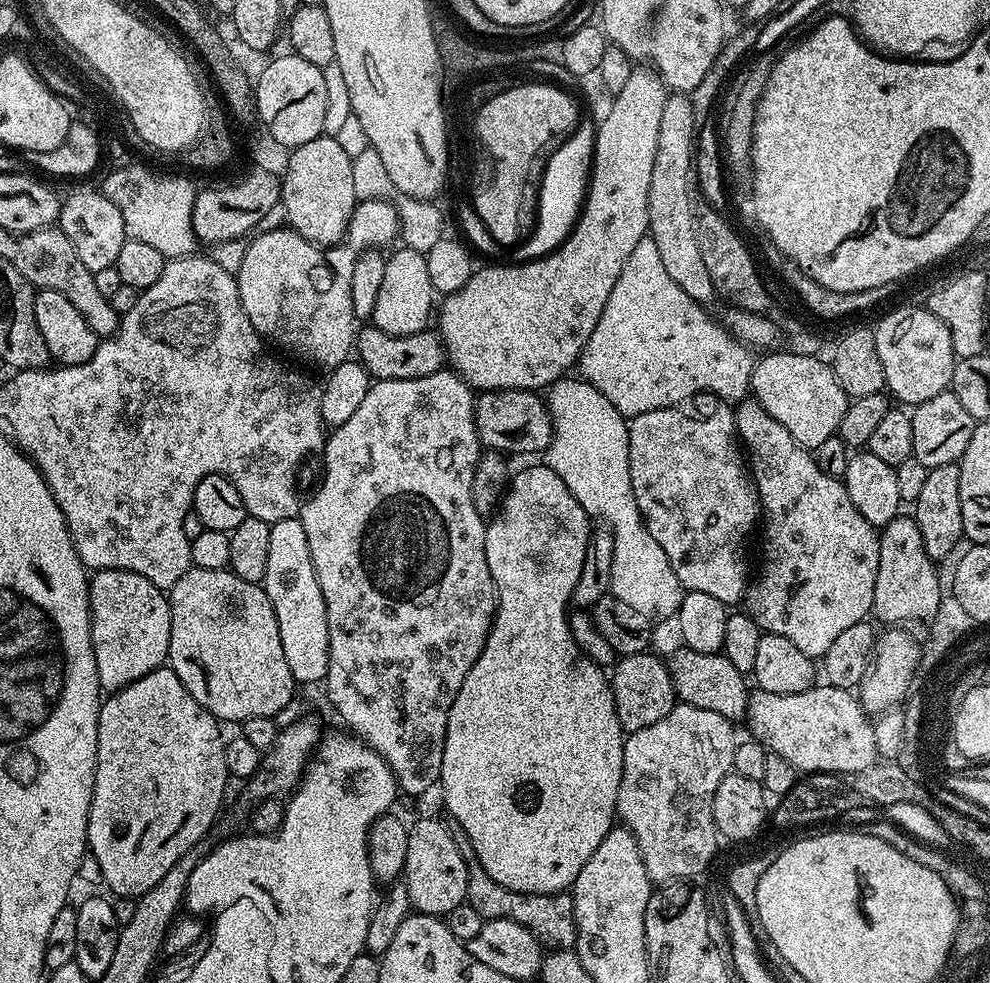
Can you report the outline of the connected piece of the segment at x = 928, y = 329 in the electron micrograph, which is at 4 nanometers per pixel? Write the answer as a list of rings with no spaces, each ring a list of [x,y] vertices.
[[[893,308],[890,314],[875,321],[874,331],[878,342],[878,358],[884,371],[885,387],[894,398],[896,396],[908,404],[906,406],[915,406],[949,389],[958,357],[954,342],[950,342],[950,330],[946,322],[926,310]]]

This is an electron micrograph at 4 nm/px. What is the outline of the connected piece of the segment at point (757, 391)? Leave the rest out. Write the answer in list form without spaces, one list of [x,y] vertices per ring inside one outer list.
[[[791,350],[780,351],[769,351],[761,355],[764,356],[761,360],[759,357],[753,363],[750,381],[751,395],[764,407],[766,414],[770,414],[770,418],[782,422],[782,426],[786,426],[786,430],[794,434],[794,438],[803,448],[809,450],[817,448],[821,442],[826,442],[826,438],[839,433],[842,414],[846,414],[850,397],[842,390],[842,386],[838,386],[838,378],[827,359],[819,356],[803,356]]]

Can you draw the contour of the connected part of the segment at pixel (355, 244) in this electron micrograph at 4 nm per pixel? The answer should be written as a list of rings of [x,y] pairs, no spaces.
[[[387,200],[359,201],[352,221],[348,224],[347,236],[335,246],[312,244],[290,226],[275,228],[269,232],[257,231],[247,241],[242,266],[234,274],[238,294],[242,298],[242,310],[246,310],[250,326],[254,326],[256,333],[269,345],[277,344],[282,351],[293,352],[316,368],[331,370],[346,363],[353,355],[358,335],[358,321],[350,302],[354,262],[368,248],[383,249],[384,244],[390,243],[392,239],[395,241],[399,235],[400,219],[396,208]]]

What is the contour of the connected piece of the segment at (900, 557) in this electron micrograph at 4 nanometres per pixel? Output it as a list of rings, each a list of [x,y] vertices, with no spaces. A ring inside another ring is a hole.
[[[911,515],[895,516],[885,528],[879,529],[878,578],[874,578],[872,612],[884,626],[912,626],[919,620],[932,622],[938,614],[940,590],[937,565],[926,554],[922,530]]]

